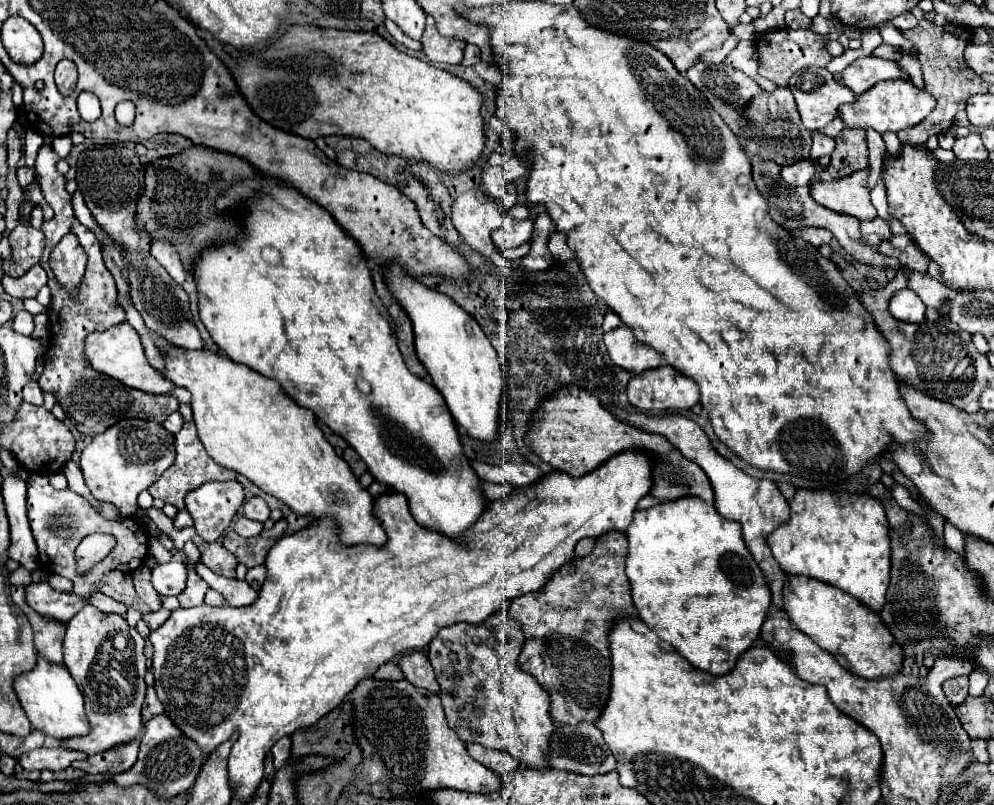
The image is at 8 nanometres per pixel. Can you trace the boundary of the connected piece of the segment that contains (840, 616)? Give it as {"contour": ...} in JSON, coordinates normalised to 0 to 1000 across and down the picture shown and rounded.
{"contour":[[[794,716],[794,723],[788,733],[790,760],[796,775],[810,785],[820,800],[838,812],[842,822],[854,835],[878,845],[900,840],[908,830],[908,807],[888,775],[886,765],[874,755],[870,755],[864,745],[838,730],[834,725],[826,725],[824,720]]]}

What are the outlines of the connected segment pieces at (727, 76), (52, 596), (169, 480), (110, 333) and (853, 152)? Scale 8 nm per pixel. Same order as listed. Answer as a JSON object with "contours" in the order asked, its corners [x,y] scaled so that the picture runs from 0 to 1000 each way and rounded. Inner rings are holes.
{"contours":[[[[697,80],[689,94],[693,97],[693,102],[697,107],[701,107],[709,122],[713,124],[713,129],[725,142],[725,147],[731,152],[731,157],[739,164],[739,169],[745,171],[745,154],[741,152],[741,139],[754,127],[754,122],[758,122],[760,117],[766,114],[766,109],[756,99],[752,97],[747,89],[735,84],[735,82],[729,82],[729,80]]],[[[47,716],[41,718],[39,725],[27,728],[27,750],[43,768],[53,768],[61,775],[71,770],[73,763],[77,763],[88,745],[77,740],[75,735],[57,735],[47,725]]],[[[186,524],[182,537],[176,539],[176,561],[178,561],[178,569],[176,574],[166,584],[166,589],[162,589],[162,594],[150,604],[150,611],[154,619],[162,619],[164,624],[168,626],[174,626],[178,634],[184,634],[186,631],[186,616],[200,606],[202,601],[206,599],[212,599],[212,596],[236,596],[238,594],[238,586],[218,576],[206,559],[206,554],[202,552],[200,542],[198,542],[198,532],[194,524]]],[[[130,400],[116,402],[106,412],[92,412],[86,420],[86,442],[88,442],[90,452],[94,455],[94,460],[98,460],[102,465],[110,465],[112,470],[124,475],[126,480],[132,480],[132,482],[138,482],[144,487],[152,487],[152,489],[168,489],[174,484],[174,477],[168,470],[164,470],[164,465],[158,462],[148,450],[142,422],[140,422],[138,412],[130,405]]],[[[850,159],[840,171],[840,186],[834,201],[836,219],[848,221],[862,211],[870,211],[872,206],[874,206],[874,191],[870,164],[864,159]]]]}

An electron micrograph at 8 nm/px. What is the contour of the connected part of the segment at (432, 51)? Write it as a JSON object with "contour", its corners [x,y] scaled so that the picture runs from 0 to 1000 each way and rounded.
{"contour":[[[430,20],[430,32],[426,40],[426,65],[436,77],[448,77],[448,80],[462,80],[466,72],[468,52],[462,47],[448,47],[442,42],[436,20]]]}

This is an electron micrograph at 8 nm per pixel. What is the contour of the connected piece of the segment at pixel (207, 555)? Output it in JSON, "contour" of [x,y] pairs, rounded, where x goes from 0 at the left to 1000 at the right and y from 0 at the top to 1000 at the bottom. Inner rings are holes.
{"contour":[[[202,673],[202,698],[212,706],[216,713],[222,713],[226,718],[236,718],[238,696],[236,691],[222,676],[222,673]]]}

